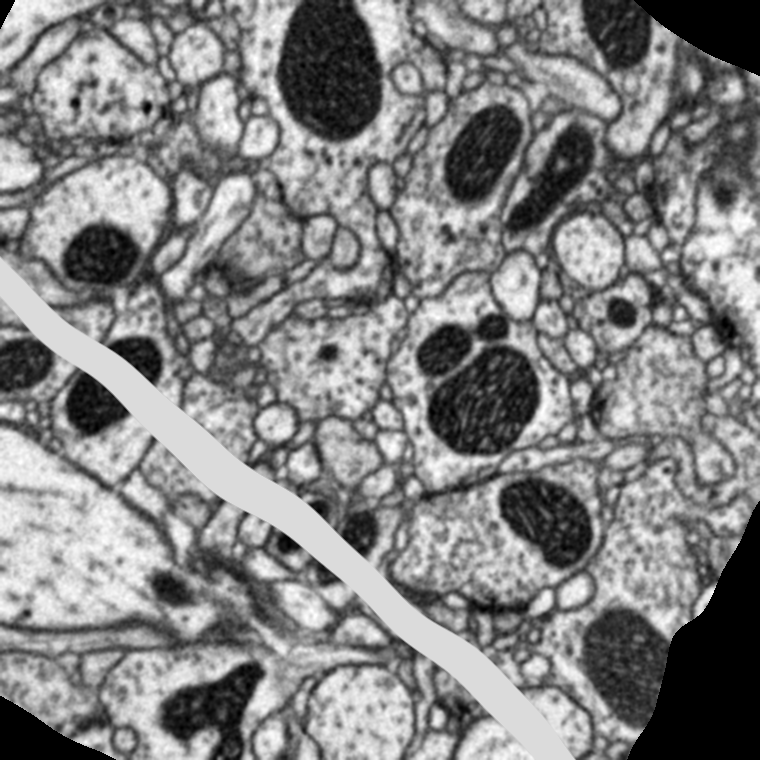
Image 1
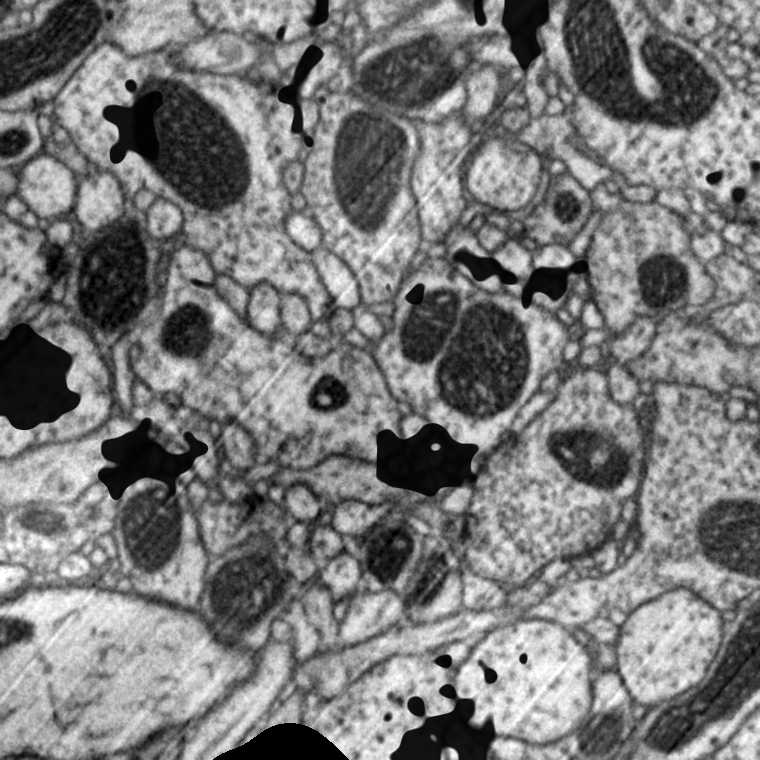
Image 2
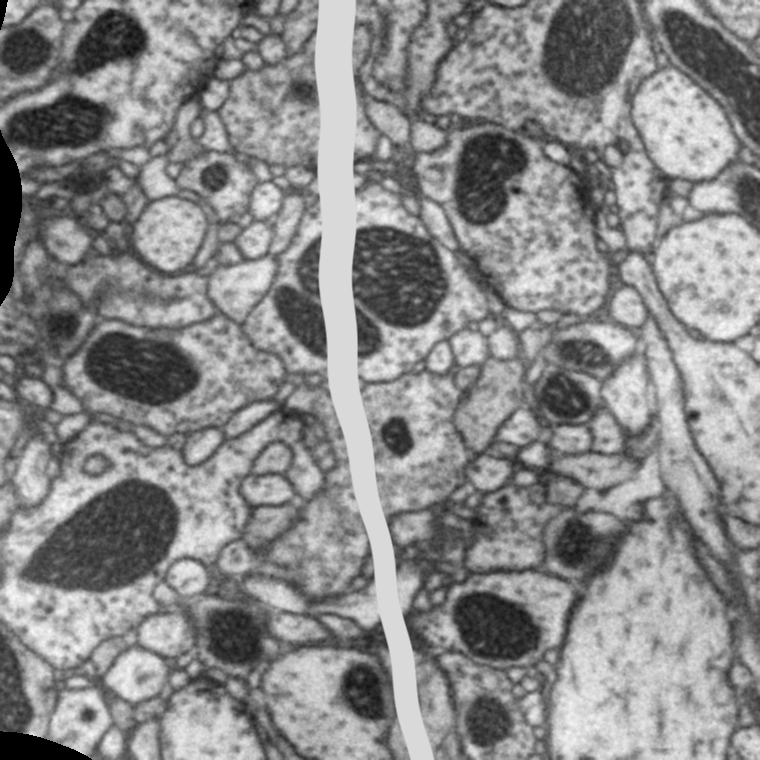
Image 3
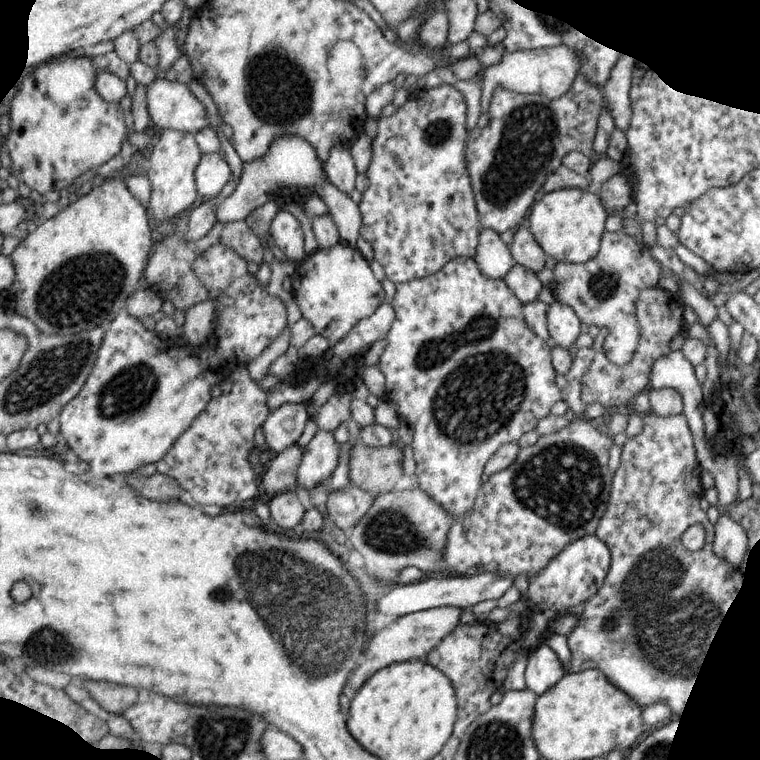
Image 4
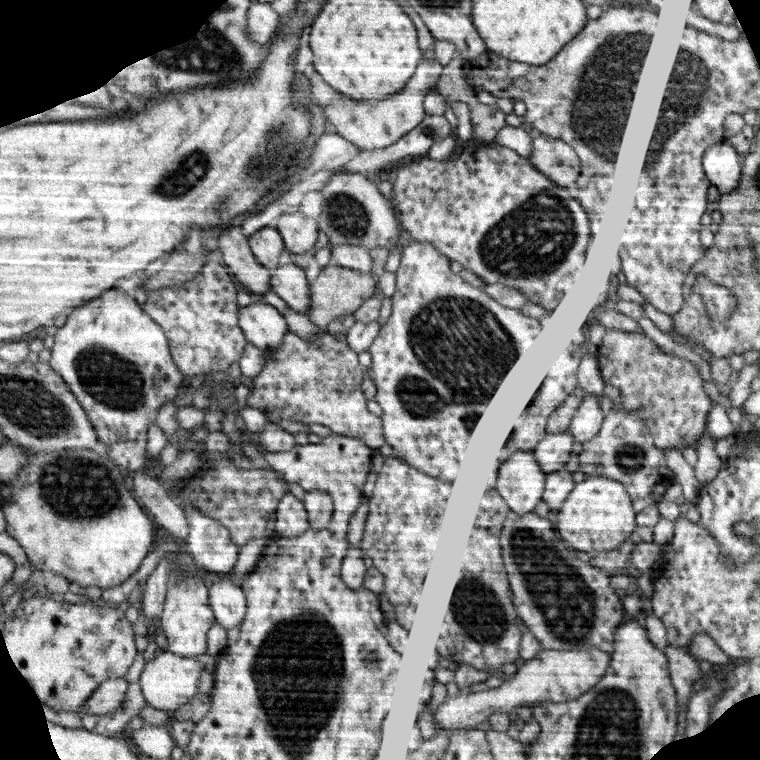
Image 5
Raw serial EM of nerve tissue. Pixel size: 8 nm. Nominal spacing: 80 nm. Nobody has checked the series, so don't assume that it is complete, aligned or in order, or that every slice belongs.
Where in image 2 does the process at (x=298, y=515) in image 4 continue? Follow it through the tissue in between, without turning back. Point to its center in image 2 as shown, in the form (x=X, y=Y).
(x=344, y=575)

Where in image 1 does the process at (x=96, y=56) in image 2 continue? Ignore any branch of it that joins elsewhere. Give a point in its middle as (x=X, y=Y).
(x=326, y=26)

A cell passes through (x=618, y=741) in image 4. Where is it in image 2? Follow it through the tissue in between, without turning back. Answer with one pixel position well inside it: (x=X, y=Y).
(x=663, y=650)

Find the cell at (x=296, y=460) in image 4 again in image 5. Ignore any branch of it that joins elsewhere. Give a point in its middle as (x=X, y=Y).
(x=236, y=250)

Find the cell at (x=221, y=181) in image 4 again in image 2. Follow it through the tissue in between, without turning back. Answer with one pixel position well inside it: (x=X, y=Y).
(x=166, y=223)

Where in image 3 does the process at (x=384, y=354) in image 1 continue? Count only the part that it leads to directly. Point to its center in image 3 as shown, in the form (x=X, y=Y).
(x=410, y=454)

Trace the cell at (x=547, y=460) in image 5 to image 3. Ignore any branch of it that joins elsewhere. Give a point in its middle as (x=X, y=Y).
(x=256, y=239)

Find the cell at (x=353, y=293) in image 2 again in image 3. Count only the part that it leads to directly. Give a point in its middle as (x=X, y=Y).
(x=236, y=425)

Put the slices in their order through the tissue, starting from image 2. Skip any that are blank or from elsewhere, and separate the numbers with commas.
2, 3, 1, 5, 4

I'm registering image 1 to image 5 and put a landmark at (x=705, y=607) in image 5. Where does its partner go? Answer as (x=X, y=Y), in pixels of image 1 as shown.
(x=704, y=158)

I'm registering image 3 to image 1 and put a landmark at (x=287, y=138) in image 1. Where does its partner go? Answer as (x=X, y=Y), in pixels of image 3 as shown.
(x=185, y=556)

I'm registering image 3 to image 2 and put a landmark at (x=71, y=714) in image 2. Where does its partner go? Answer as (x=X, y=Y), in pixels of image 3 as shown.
(x=682, y=730)

